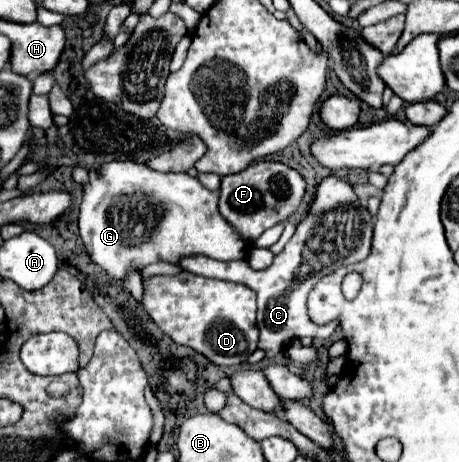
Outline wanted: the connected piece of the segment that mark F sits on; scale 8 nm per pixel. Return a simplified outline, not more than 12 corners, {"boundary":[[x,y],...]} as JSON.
{"boundary":[[262,160],[222,178],[220,214],[254,242],[288,220],[304,178]]}

